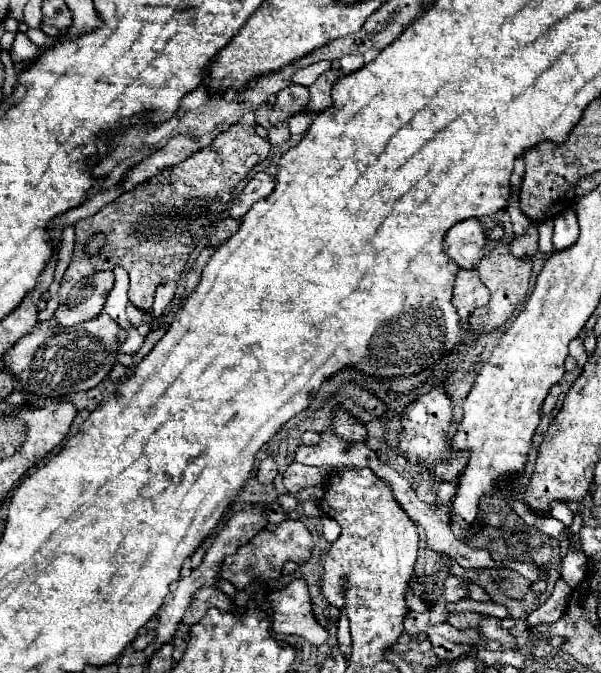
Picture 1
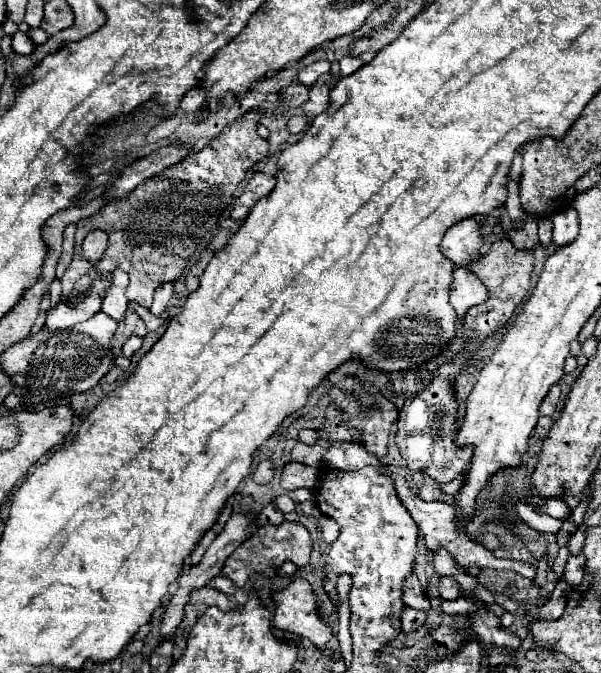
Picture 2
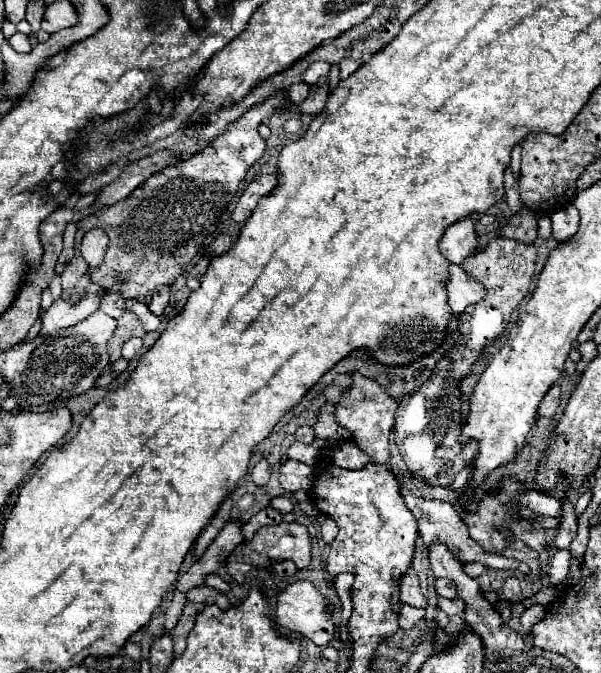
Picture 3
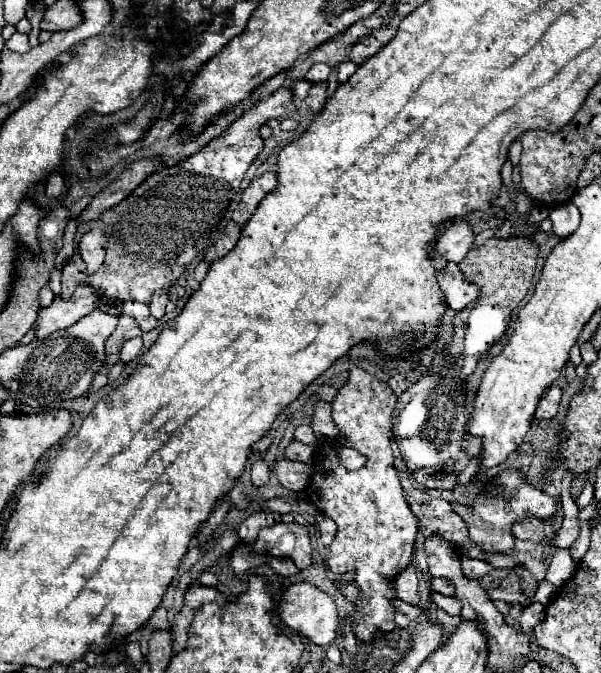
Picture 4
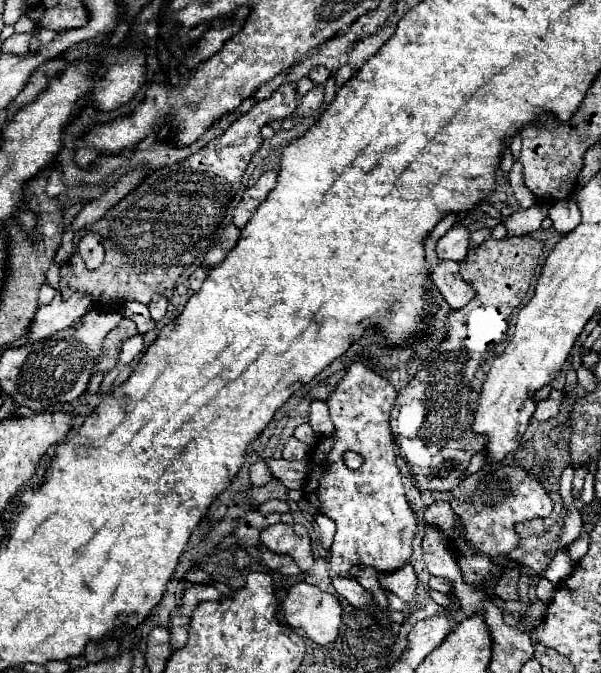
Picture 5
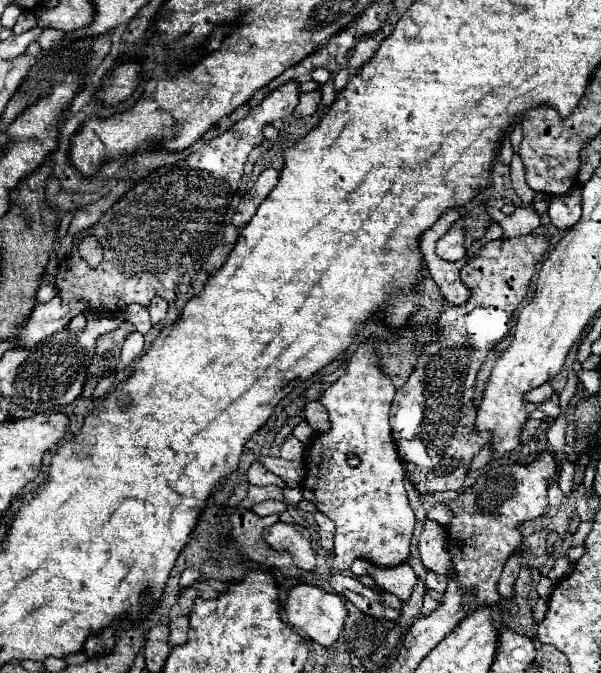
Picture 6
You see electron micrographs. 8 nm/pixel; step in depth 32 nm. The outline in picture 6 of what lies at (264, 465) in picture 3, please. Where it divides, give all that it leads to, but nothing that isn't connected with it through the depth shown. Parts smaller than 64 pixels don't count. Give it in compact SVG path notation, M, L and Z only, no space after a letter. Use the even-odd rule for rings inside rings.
M254 462L248 470L248 482L254 486L266 486L266 484L276 484L276 486L286 486L276 474L268 472L260 462Z

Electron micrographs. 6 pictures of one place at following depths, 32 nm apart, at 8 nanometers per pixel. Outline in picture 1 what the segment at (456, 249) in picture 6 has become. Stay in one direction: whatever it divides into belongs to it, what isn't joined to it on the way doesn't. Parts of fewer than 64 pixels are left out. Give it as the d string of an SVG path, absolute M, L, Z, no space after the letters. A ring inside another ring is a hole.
M468 218L464 222L458 222L456 226L452 226L444 238L444 252L454 258L460 268L466 268L466 270L474 270L476 264L480 264L480 260L484 258L486 254L486 228L484 224L478 220L478 218Z

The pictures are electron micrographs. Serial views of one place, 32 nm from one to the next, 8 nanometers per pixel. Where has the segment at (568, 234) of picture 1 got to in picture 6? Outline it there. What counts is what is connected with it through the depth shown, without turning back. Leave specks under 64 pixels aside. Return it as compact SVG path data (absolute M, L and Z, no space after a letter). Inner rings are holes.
M572 188L568 194L564 196L554 196L550 198L550 206L548 206L548 216L552 220L552 224L560 230L570 230L578 224L582 208L580 208L580 190Z

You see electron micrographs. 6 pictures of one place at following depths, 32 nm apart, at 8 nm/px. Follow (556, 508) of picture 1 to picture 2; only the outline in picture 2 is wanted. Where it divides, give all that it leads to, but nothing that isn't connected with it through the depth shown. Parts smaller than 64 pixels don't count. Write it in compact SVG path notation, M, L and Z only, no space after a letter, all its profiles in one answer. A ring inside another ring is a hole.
M532 498L528 504L532 508L536 508L538 512L544 512L544 514L548 514L552 518L558 518L558 520L568 520L570 518L570 508L564 504L564 500L558 500L558 498L552 498L548 502Z

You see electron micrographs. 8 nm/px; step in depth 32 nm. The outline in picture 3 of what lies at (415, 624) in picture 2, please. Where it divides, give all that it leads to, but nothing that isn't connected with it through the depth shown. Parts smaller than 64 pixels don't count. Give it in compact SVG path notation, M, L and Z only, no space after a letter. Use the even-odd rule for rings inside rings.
M402 604L402 612L398 616L398 624L402 630L410 630L414 628L420 620L424 618L424 610L422 608L412 608L408 604Z

